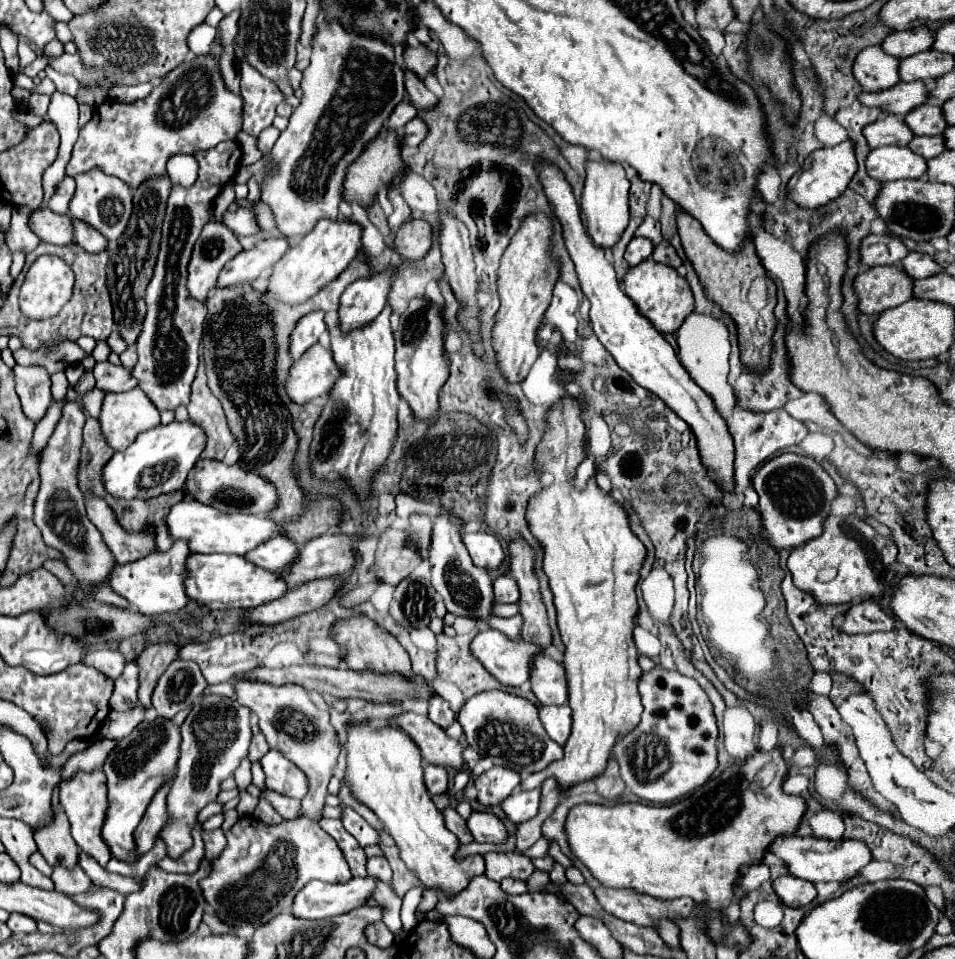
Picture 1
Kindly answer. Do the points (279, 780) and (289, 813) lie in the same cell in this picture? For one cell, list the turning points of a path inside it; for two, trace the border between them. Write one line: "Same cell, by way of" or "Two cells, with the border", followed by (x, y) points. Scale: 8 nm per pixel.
Two cells, with the border (266, 787), (283, 796), (301, 801)

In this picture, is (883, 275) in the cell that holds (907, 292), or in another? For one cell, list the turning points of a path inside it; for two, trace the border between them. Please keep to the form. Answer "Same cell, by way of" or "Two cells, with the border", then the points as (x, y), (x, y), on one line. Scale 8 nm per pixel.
Same cell, by way of (904, 285)

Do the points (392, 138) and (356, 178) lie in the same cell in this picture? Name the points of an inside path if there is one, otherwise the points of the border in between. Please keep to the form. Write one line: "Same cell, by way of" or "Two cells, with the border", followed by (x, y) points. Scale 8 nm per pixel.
Same cell, by way of (384, 160), (358, 180)

